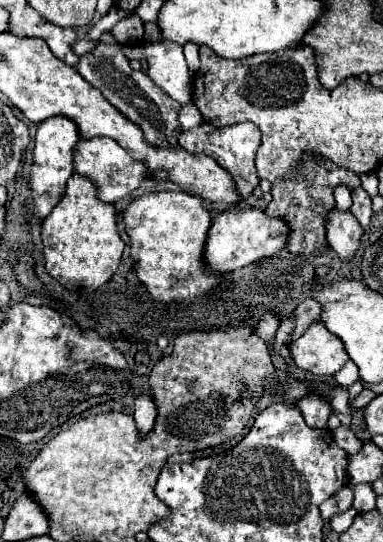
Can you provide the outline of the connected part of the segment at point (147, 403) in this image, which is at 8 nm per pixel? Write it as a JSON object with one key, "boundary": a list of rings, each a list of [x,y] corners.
{"boundary":[[[139,395],[135,399],[135,423],[137,423],[137,431],[141,437],[145,437],[153,429],[155,415],[157,411],[155,411],[153,399],[149,395]]]}

